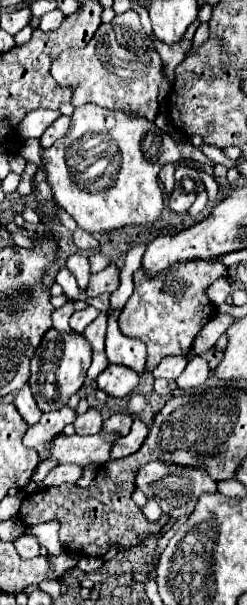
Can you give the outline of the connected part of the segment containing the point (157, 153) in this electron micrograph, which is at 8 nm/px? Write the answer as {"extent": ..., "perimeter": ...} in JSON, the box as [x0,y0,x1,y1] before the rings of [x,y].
{"extent":[20,104,202,232],"perimeter":[[[86,104],[74,110],[68,132],[58,138],[52,148],[42,150],[40,142],[30,138],[24,142],[20,156],[38,166],[44,162],[54,200],[82,230],[114,232],[126,226],[146,226],[156,222],[164,208],[164,198],[158,186],[160,166],[166,162],[178,162],[182,156],[198,162],[202,152],[190,142],[176,144],[154,122]]]}

